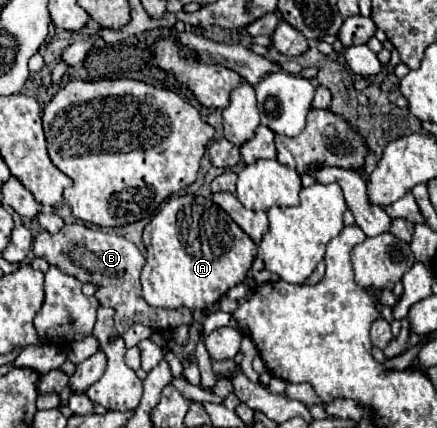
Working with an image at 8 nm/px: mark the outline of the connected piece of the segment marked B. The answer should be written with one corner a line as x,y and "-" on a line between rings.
65,225
57,235
51,235
47,231
41,231
33,241
33,253
35,257
45,259
49,265
59,267
63,273
79,279
81,283
93,283
97,287
95,297
103,307
109,307
115,311
115,331
117,335
123,335
129,325
135,321
149,325
153,331
167,331
177,329
183,323
193,321
193,313
187,307
179,309
159,309
151,307
143,295
141,295
141,269
145,265
145,257
141,251
127,241
125,237
119,237
115,233
107,233
99,227
85,227
85,225

